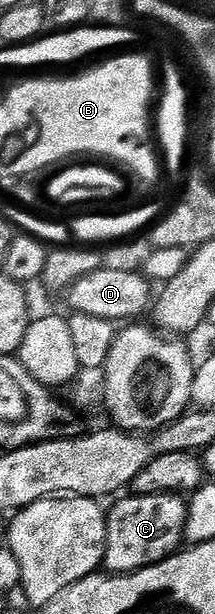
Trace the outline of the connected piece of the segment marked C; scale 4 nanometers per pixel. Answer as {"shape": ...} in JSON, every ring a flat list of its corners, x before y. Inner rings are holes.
{"shape":[[173,493,123,496,106,514,108,539,102,568,111,575,136,573,138,569,160,565,166,557,180,552,185,541,187,501,182,496]]}

